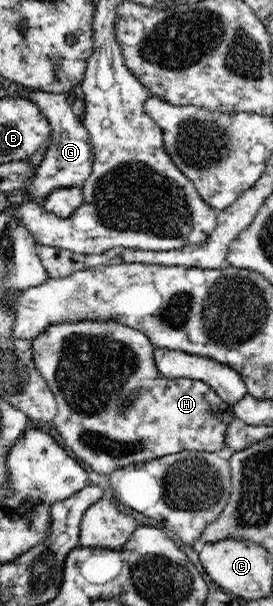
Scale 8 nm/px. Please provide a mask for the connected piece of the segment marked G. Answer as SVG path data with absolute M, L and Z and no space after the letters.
M24 85L22 87L29 93L28 98L41 108L41 112L49 120L51 128L51 140L43 161L26 185L26 193L30 196L31 202L40 203L57 189L71 187L82 189L84 182L91 176L94 154L87 128L82 125L81 119L73 113L71 105L67 101L67 93L45 93L44 91L34 91Z

